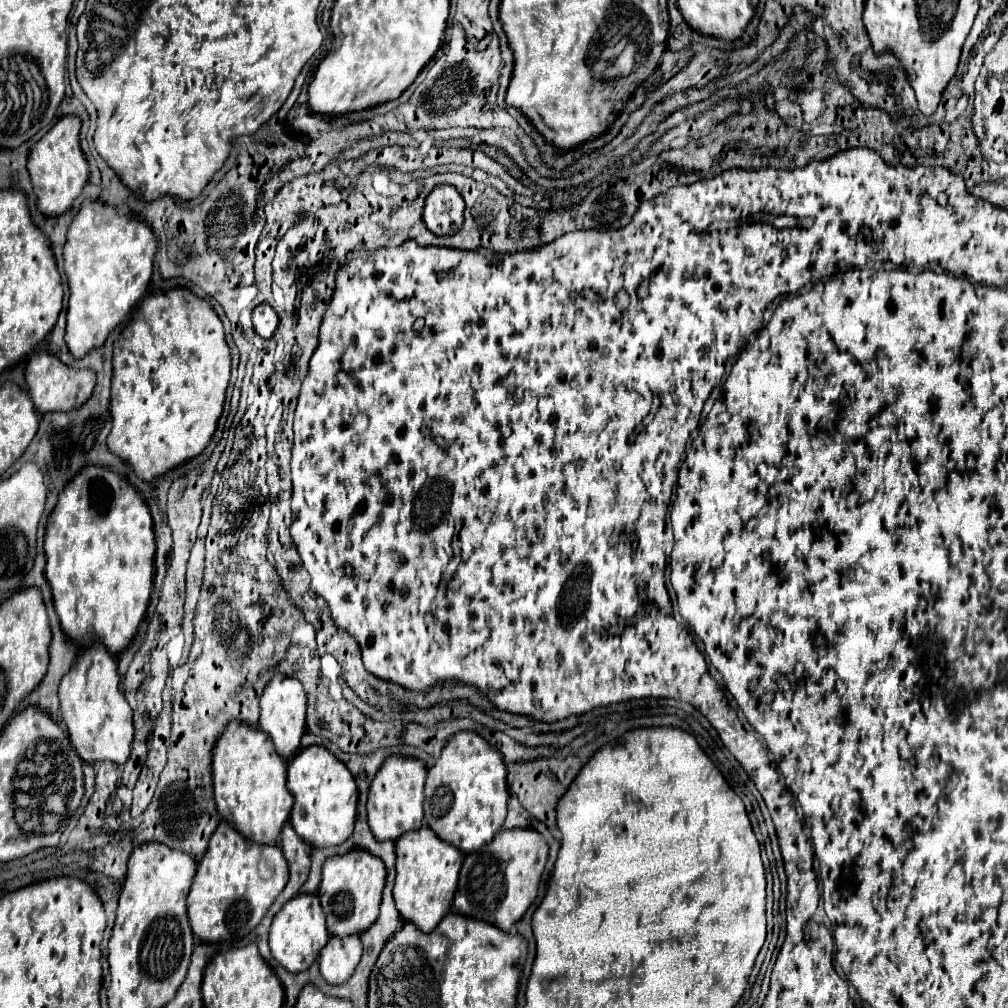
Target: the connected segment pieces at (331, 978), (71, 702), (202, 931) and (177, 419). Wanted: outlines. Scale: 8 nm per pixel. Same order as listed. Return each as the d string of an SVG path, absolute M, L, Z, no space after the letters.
M331 936L327 946L321 950L319 966L321 976L329 984L343 984L353 976L359 960L361 960L363 948L359 936Z
M97 642L87 648L75 662L75 666L63 676L59 686L61 718L67 724L69 740L81 760L95 762L115 762L125 764L131 756L133 744L133 712L119 690L117 660L107 652L107 648Z
M221 822L209 840L209 848L199 862L187 912L193 934L203 942L219 942L247 936L265 916L289 880L287 862L279 846L255 844L241 836L231 824Z
M185 288L149 292L125 324L123 336L119 336L113 346L113 428L107 440L111 452L129 462L135 474L145 482L199 456L211 442L223 414L229 372L231 354L225 342L223 324L213 306Z

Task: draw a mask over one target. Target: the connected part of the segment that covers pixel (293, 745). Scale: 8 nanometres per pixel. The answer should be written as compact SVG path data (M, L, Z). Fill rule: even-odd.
M275 674L261 696L261 718L259 718L259 728L267 732L275 744L275 750L283 758L291 758L299 750L301 736L307 732L305 728L305 710L307 710L307 700L305 700L305 690L299 680L289 678L285 674Z

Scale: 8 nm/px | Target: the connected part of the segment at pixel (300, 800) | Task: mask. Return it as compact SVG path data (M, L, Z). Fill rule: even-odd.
M309 746L299 750L289 764L287 788L295 798L291 824L295 832L303 836L303 840L307 840L315 848L327 848L343 844L351 836L357 816L357 784L349 768L327 748Z

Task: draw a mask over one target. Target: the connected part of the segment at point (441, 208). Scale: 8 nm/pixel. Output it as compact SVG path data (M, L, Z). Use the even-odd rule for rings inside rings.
M437 186L425 202L425 224L437 236L447 236L459 232L463 226L465 200L453 186Z

